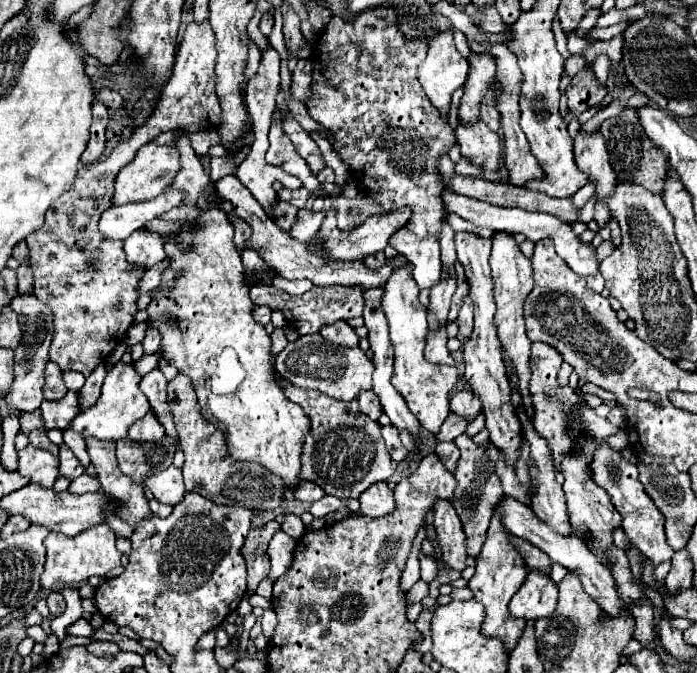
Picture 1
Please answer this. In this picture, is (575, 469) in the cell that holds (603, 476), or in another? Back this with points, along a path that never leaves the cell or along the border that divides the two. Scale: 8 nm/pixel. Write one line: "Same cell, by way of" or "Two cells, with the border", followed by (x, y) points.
Two cells, with the border (588, 457), (586, 464), (589, 466), (591, 479), (593, 479), (595, 485), (604, 489), (607, 495), (609, 495), (611, 503), (621, 514), (621, 526)

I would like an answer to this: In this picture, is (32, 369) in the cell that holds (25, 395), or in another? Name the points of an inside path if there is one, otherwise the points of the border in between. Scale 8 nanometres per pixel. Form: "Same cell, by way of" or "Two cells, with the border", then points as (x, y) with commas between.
Same cell, by way of (29, 380)

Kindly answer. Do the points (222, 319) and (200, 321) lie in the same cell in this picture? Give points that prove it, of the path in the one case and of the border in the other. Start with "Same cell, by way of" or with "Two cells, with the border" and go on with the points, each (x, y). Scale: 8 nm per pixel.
Same cell, by way of (210, 320)

